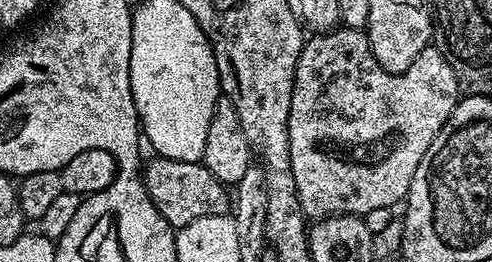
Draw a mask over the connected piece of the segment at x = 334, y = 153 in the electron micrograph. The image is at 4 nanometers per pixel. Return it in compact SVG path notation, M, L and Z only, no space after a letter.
M337 26L330 32L321 32L305 39L304 49L298 58L298 66L294 74L294 90L290 98L290 118L288 119L288 137L290 138L290 171L294 178L296 197L300 203L300 209L309 221L317 222L324 217L338 215L352 215L364 217L370 214L370 210L382 210L392 208L396 203L403 201L410 190L410 182L414 182L414 170L418 170L418 162L430 150L430 142L434 142L436 135L442 130L442 126L450 118L457 104L462 99L460 84L456 80L454 70L450 62L434 46L426 47L418 58L405 72L387 72L374 58L374 54L368 45L368 37L361 29Z

